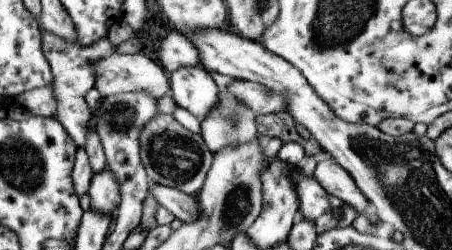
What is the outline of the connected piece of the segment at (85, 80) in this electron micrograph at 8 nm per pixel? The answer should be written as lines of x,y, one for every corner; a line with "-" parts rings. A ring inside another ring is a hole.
44,29
41,30
42,51
50,64
54,87
54,99
56,99
56,121
62,123
66,131
71,135
77,147
85,147
86,133
88,133
88,121
93,116
93,110
88,107
84,96
95,84
94,65
98,59
110,57
112,53
117,52
117,47
107,37
100,39
90,46
81,46
77,43
70,43
66,39
50,33

